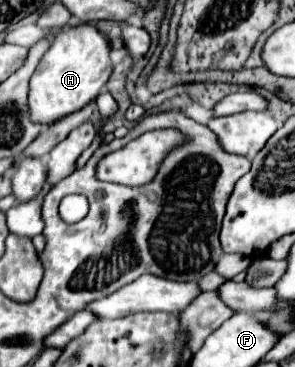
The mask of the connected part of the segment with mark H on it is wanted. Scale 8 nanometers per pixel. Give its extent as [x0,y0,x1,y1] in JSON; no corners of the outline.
[28,23,110,125]

